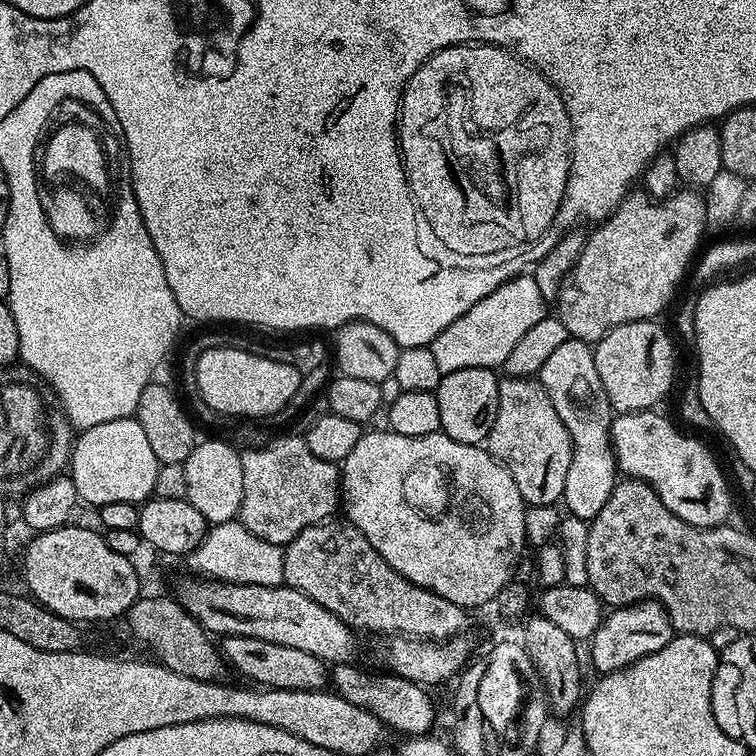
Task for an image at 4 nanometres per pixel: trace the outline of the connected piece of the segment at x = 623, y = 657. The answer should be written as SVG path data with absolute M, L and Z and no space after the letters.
M639 600L636 604L627 604L624 608L613 608L592 635L592 664L600 674L617 672L620 668L662 650L662 646L666 646L666 642L670 642L673 635L674 629L668 611L657 600Z

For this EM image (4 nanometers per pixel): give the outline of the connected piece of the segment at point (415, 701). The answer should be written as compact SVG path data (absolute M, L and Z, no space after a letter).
M351 663L334 664L330 668L330 684L337 696L346 698L354 706L365 708L383 722L385 729L404 732L405 737L423 736L433 731L436 708L428 697L429 689L395 674L388 676L364 676L352 669Z

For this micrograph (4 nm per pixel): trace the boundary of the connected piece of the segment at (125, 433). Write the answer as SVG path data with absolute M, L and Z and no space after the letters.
M135 418L102 422L102 426L90 426L75 437L70 457L70 479L76 487L77 497L93 506L110 502L130 502L139 505L155 493L156 479L160 469L160 459L154 454L149 440Z

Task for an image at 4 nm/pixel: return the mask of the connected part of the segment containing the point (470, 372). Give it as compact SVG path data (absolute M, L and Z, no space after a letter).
M470 368L454 370L453 373L441 375L435 393L438 398L438 418L440 431L444 432L454 442L463 444L483 445L488 439L490 430L494 426L494 418L498 418L498 394L500 393L500 380L497 373L490 368Z

